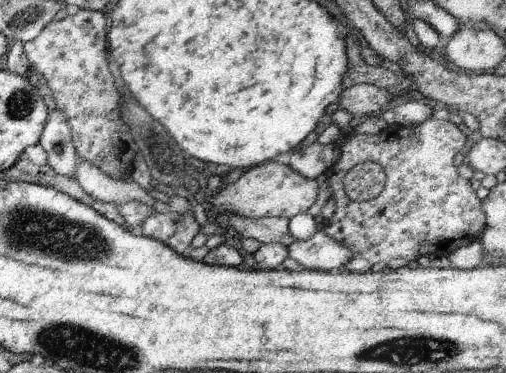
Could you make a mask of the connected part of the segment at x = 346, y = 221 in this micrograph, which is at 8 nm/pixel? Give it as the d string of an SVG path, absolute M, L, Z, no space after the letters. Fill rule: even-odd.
M429 119L422 124L411 127L388 126L379 134L354 134L340 136L339 160L326 170L326 184L332 192L335 212L330 220L326 221L325 231L338 244L344 244L352 250L353 258L344 266L349 272L366 273L380 262L389 263L397 258L408 258L417 261L422 256L443 254L448 256L454 250L474 241L483 233L485 217L482 210L482 201L472 190L472 184L458 174L454 158L466 144L464 132L448 122L448 120ZM376 162L382 166L386 174L386 186L374 199L362 202L350 200L344 194L342 178L358 164Z

